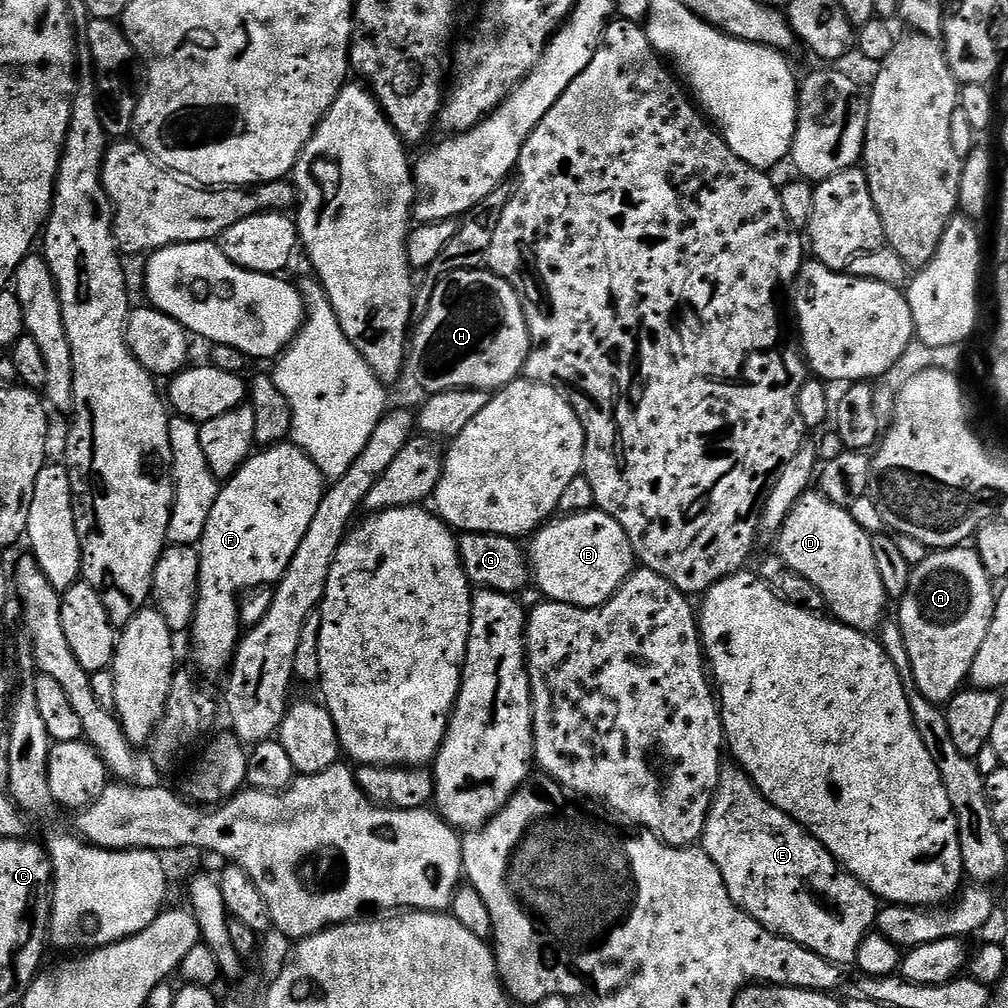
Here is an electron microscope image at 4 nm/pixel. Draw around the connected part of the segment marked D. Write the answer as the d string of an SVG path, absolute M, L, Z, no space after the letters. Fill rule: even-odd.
M818 490L807 491L793 506L778 535L778 555L790 570L818 586L818 594L822 594L827 611L835 619L872 634L885 619L884 603L889 603L890 597L884 592L874 563L872 536L852 514L849 509L830 503Z

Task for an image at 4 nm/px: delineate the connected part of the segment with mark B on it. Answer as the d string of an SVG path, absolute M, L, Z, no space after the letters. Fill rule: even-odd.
M599 510L553 519L531 537L530 543L530 576L534 584L548 595L545 597L549 601L573 604L575 608L599 608L601 604L605 604L628 581L638 564L630 538L626 538L626 530L622 530L622 526L614 522L610 514Z

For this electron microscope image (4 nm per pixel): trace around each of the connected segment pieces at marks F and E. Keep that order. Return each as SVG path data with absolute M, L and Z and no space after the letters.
M291 442L274 444L249 456L248 461L221 487L214 502L214 510L210 510L210 522L206 522L204 536L198 545L200 597L196 600L196 616L192 619L190 637L196 664L202 671L220 672L224 668L224 672L231 665L242 637L242 597L261 586L275 586L279 583L299 543L306 537L306 530L318 511L325 491L326 481L318 466L314 466L311 458Z
M735 762L721 763L720 773L718 774L718 784L716 789L712 791L712 805L706 818L702 847L704 853L714 862L714 866L718 866L718 870L726 882L726 890L741 912L746 913L750 918L754 918L760 925L768 929L769 932L775 932L776 935L784 936L787 940L798 942L806 950L810 950L814 954L821 956L823 960L828 960L837 966L845 966L844 964L849 964L849 966L855 965L860 944L873 931L876 923L878 898L862 881L850 876L848 872L844 871L844 869L840 867L840 863L838 863L801 824L796 823L795 820L789 818L782 810L778 810L773 806L772 803L757 790L755 784L752 783L752 779L744 773L744 769Z

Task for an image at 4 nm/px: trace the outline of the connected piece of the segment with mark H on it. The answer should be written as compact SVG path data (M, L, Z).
M479 267L466 272L449 272L435 281L429 299L429 309L414 328L410 336L410 347L406 353L406 368L416 379L424 394L453 392L459 388L478 388L482 392L505 388L513 380L521 379L528 352L533 340L528 333L524 307L512 284L490 270L480 272Z

